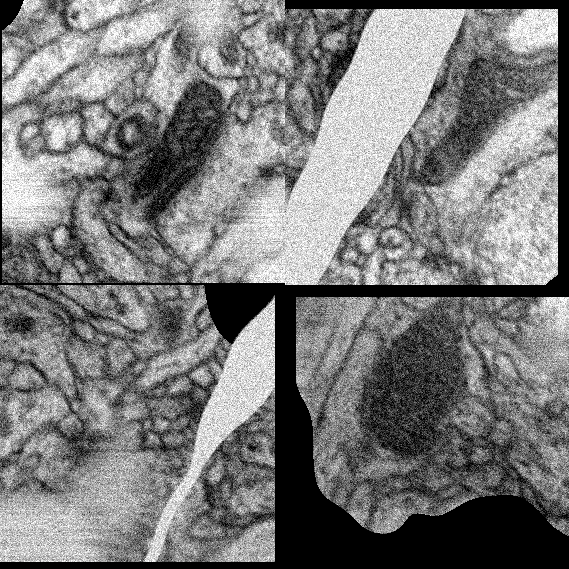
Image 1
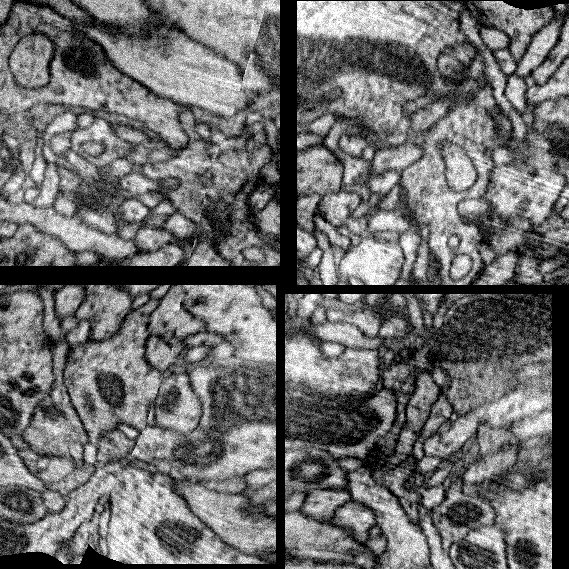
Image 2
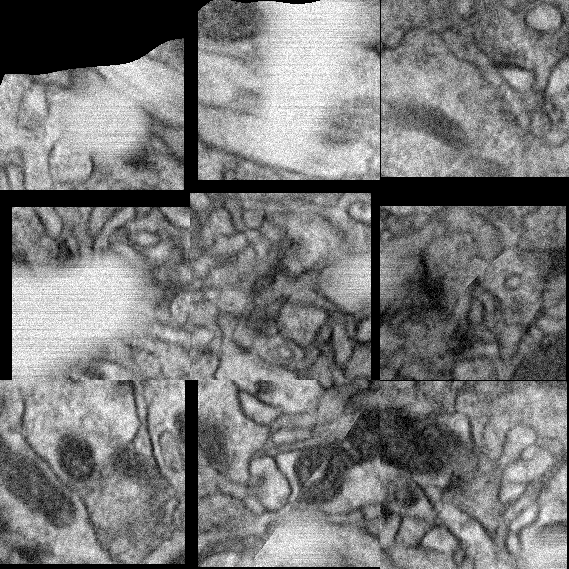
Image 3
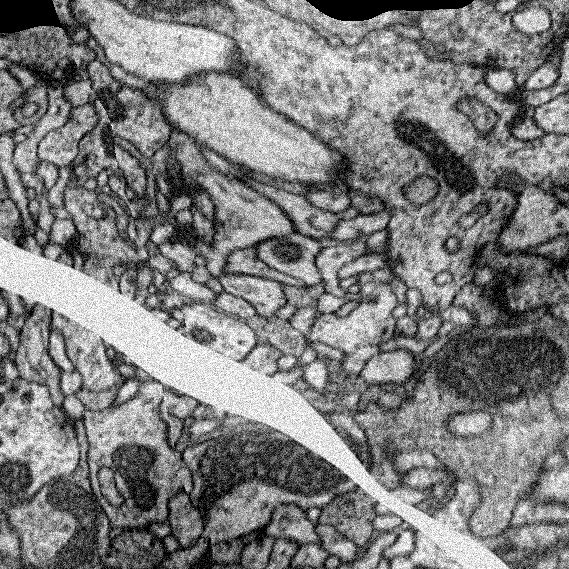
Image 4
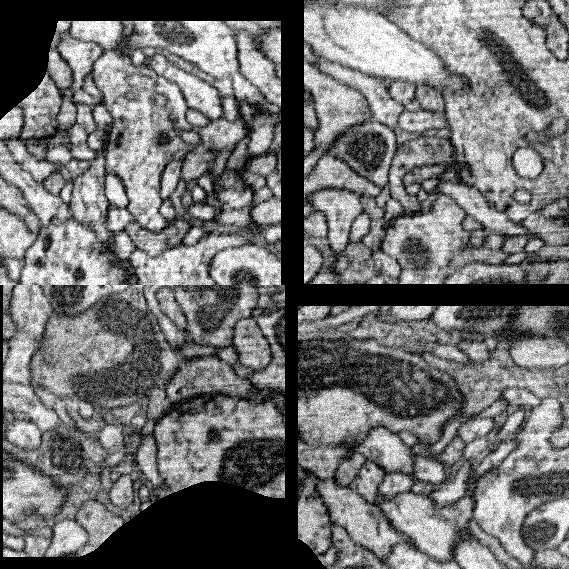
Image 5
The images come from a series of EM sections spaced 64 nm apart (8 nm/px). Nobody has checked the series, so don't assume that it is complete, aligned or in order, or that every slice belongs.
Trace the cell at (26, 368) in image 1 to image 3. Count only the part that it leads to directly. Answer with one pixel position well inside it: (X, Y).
(262, 414)

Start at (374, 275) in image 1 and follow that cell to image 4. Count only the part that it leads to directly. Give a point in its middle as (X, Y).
(545, 76)

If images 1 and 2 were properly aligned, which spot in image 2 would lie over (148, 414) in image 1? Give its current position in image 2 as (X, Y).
(138, 225)

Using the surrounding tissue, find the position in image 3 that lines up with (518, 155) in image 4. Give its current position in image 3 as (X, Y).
(555, 160)

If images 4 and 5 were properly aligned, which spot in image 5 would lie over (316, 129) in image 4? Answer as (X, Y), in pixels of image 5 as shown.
(401, 26)

